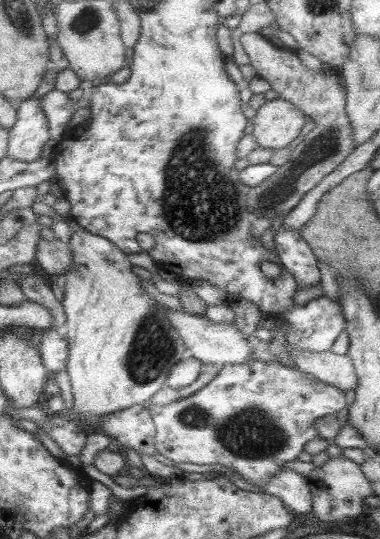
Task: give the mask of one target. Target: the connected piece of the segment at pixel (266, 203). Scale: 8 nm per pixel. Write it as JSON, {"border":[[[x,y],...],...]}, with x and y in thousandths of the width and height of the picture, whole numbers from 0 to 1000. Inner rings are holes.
{"border":[[[642,61],[629,69],[629,78],[637,93],[642,93],[642,100],[653,104],[655,121],[666,126],[674,143],[697,148],[705,160],[713,161],[711,167],[726,173],[732,184],[742,184],[753,189],[761,189],[763,193],[771,193],[789,208],[795,208],[795,212],[811,215],[811,219],[818,219],[829,226],[829,236],[818,243],[808,245],[808,249],[803,250],[803,260],[779,269],[768,278],[771,284],[763,288],[763,293],[745,306],[726,310],[726,315],[711,327],[705,327],[705,330],[697,330],[674,345],[655,347],[653,356],[647,356],[645,360],[647,390],[661,397],[666,408],[679,406],[684,401],[689,401],[689,404],[705,404],[711,406],[711,410],[718,410],[734,397],[747,397],[750,393],[766,391],[779,382],[779,378],[784,378],[784,373],[795,367],[795,362],[805,360],[805,356],[811,356],[811,353],[816,353],[829,341],[837,341],[837,338],[847,334],[850,327],[858,327],[858,323],[874,319],[874,315],[879,315],[879,312],[884,312],[884,308],[889,308],[889,304],[895,304],[911,293],[911,289],[916,289],[926,282],[926,278],[932,278],[932,273],[939,267],[929,262],[924,237],[918,234],[918,223],[913,221],[908,210],[908,171],[905,165],[900,165],[900,156],[889,156],[889,148],[884,141],[879,141],[879,137],[858,135],[855,124],[850,124],[842,132],[805,126],[800,121],[789,119],[782,98],[774,96],[774,93],[766,93],[761,89],[732,89],[724,82],[724,76],[689,67],[682,61]]]}

